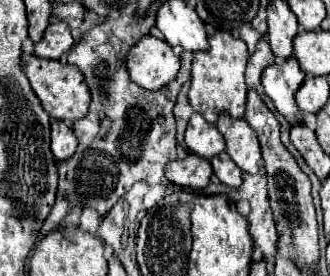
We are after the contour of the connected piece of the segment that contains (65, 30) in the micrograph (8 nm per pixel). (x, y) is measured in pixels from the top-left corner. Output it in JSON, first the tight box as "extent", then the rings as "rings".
{"extent":[34,20,74,60],"rings":[[[52,20],[44,32],[40,44],[34,44],[34,56],[58,60],[64,52],[68,52],[74,44],[70,28],[62,20]]]}

